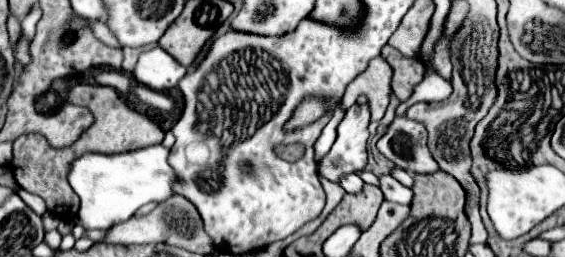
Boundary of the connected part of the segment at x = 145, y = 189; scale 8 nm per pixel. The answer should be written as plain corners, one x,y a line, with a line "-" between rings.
164,145
144,147
118,155
86,153
72,163
68,181
80,197
80,211
76,223
84,229
110,229
122,221
128,221
142,205
160,203
174,195
178,173
168,163
170,149

